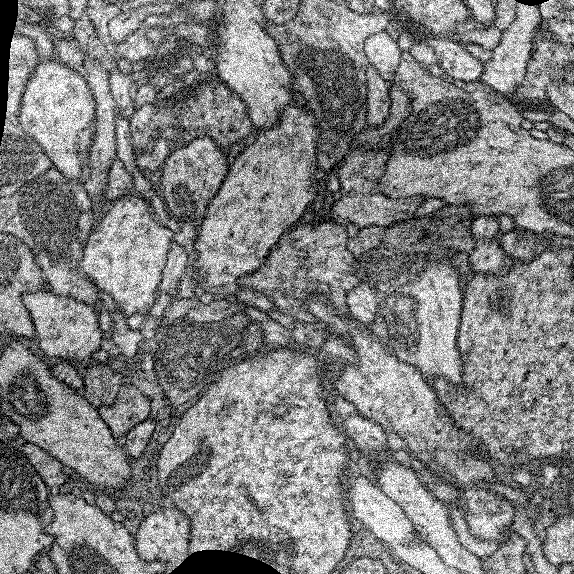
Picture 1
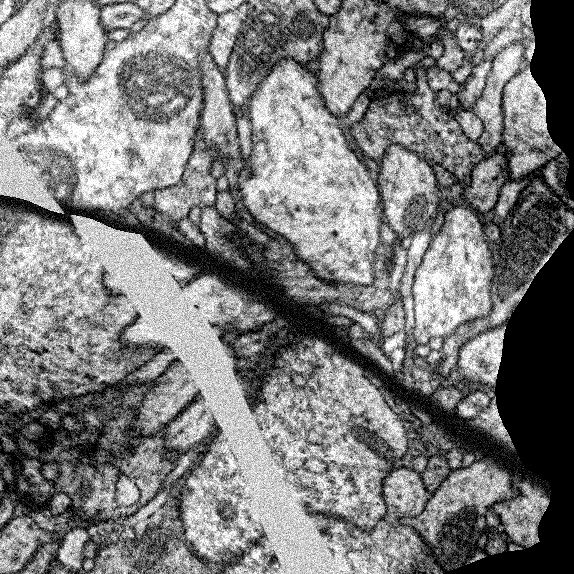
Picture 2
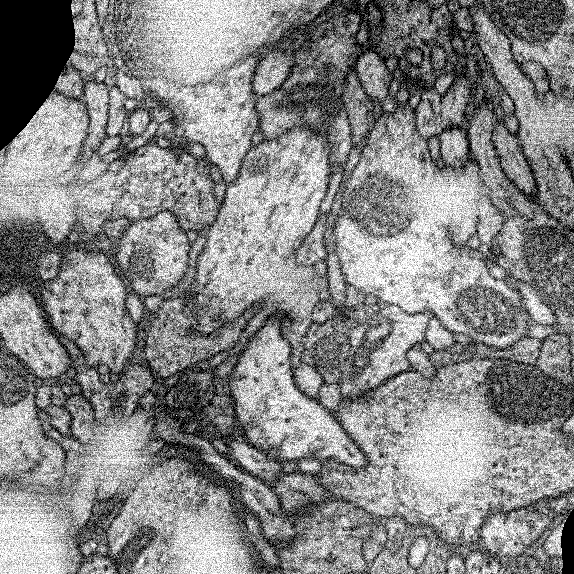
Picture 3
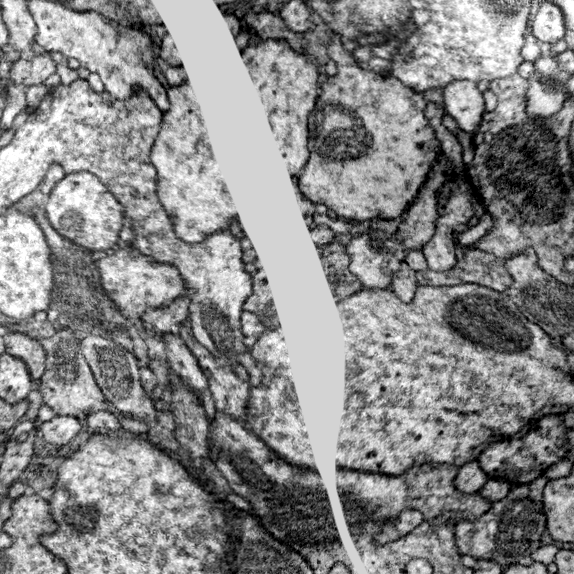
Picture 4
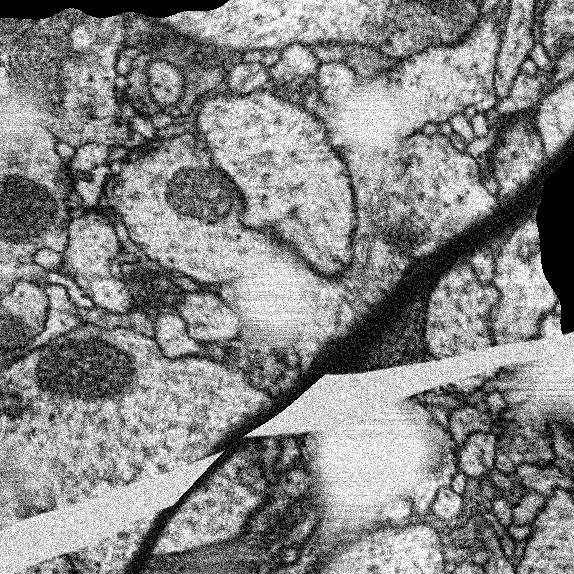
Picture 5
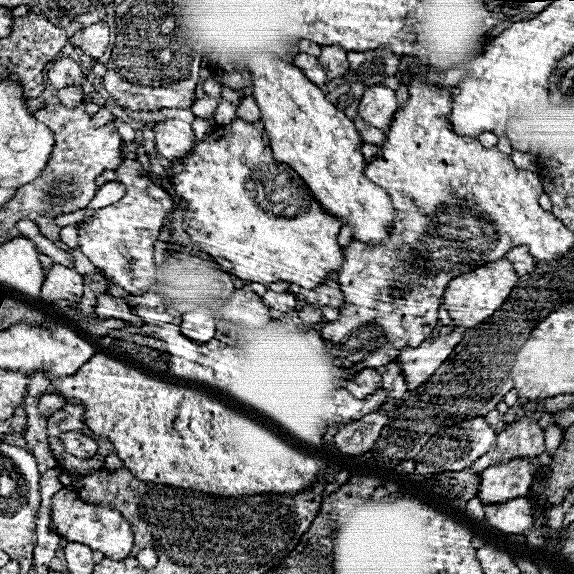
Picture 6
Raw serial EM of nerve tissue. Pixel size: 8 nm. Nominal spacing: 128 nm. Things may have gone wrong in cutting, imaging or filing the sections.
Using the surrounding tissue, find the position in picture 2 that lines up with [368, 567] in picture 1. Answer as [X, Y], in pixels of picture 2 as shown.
[159, 523]

